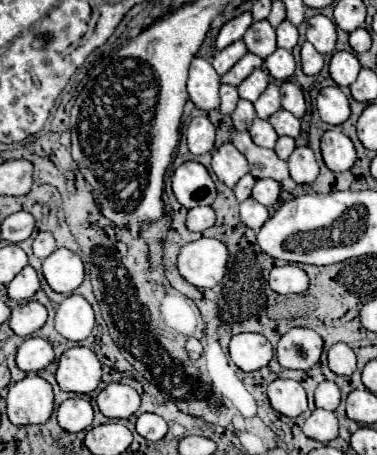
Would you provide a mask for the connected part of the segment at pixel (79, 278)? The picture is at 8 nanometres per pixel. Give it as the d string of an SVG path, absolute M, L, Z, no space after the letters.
M57 248L49 258L43 260L43 276L55 292L71 294L83 282L83 262L79 254L67 248Z

